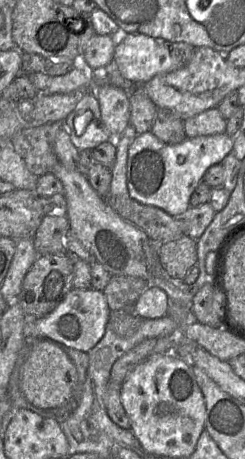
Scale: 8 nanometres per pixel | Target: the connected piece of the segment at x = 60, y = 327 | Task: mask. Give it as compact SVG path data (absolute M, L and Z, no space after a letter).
M72 288L63 301L48 315L27 320L27 334L52 339L68 347L89 352L103 337L111 315L103 291Z

